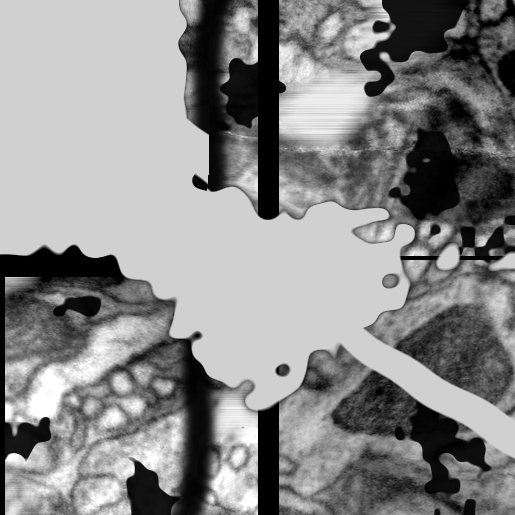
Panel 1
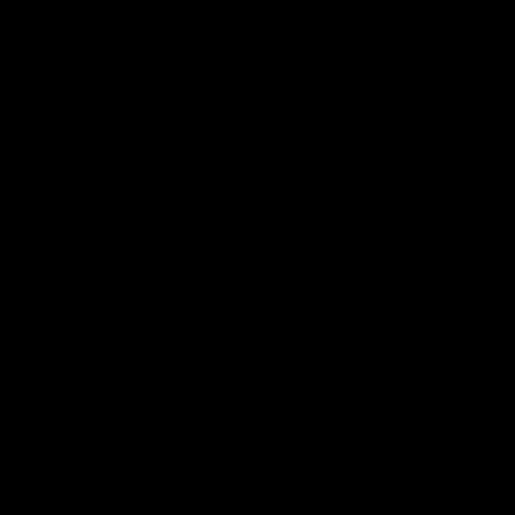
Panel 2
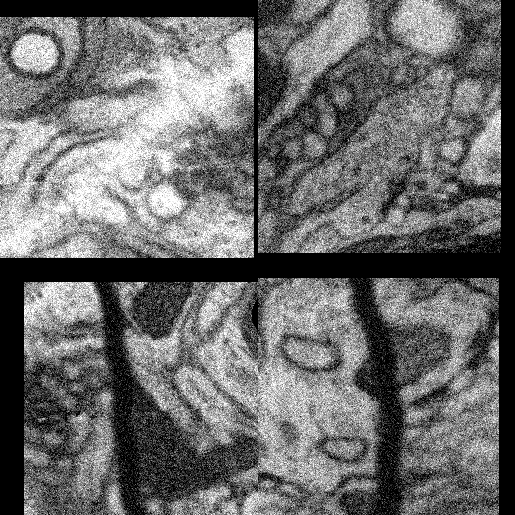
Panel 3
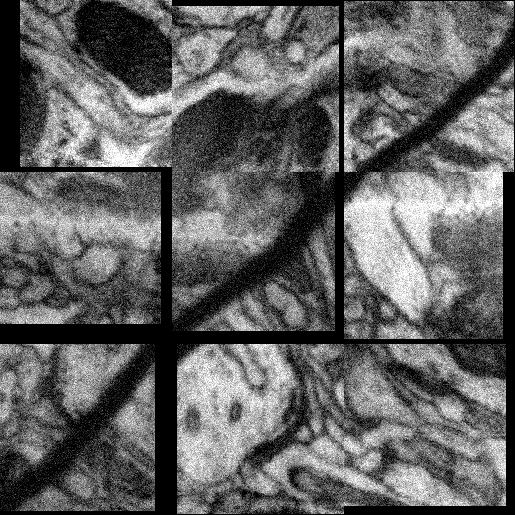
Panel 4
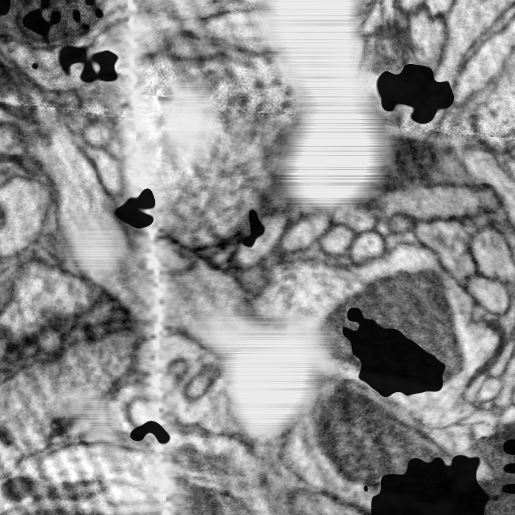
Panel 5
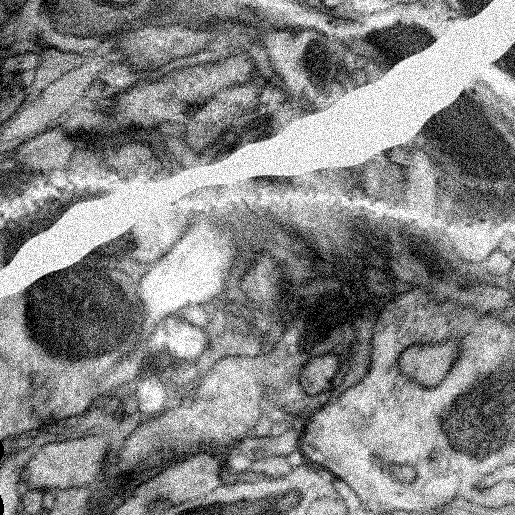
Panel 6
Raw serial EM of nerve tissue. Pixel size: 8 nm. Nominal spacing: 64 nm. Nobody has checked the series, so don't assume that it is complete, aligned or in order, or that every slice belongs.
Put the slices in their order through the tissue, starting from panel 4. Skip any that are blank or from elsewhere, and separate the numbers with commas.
4, 6, 3, 1, 5

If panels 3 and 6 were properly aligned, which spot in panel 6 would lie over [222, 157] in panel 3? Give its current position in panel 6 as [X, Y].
[291, 101]

